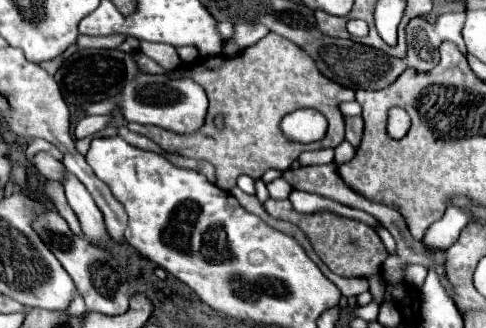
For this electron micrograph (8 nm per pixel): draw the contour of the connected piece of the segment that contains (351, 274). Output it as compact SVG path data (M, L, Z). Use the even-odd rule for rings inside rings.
M266 201L264 209L274 219L282 219L282 221L290 221L290 223L298 225L310 239L318 257L328 265L328 269L332 273L336 273L340 277L359 278L376 275L388 257L388 251L386 251L386 247L382 247L382 241L376 235L376 231L372 227L366 227L360 221L346 219L346 217L340 217L340 215L334 215L328 211L314 213L314 215L300 215L292 209L290 201Z

